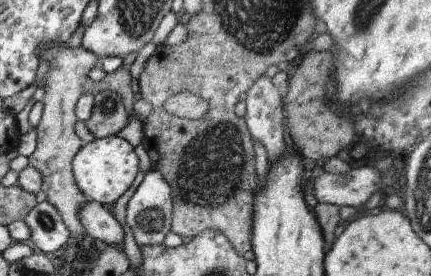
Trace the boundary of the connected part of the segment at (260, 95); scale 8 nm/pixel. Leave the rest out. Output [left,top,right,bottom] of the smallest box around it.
[243,74,285,166]

